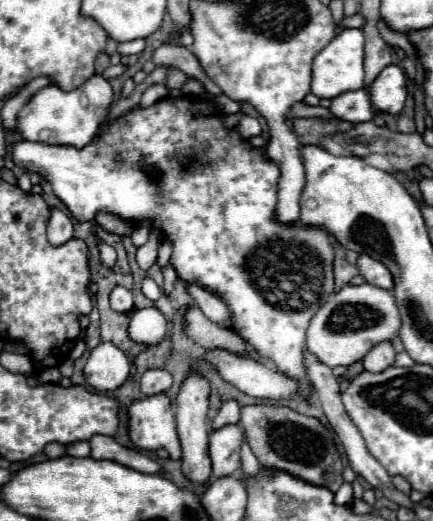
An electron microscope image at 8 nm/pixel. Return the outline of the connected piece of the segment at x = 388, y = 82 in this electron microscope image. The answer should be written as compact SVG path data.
M389 65L379 73L379 77L373 81L371 89L371 103L391 115L399 115L403 111L405 99L407 99L407 75L399 65Z

